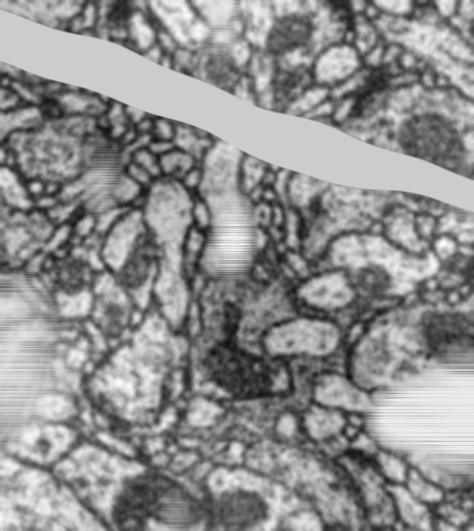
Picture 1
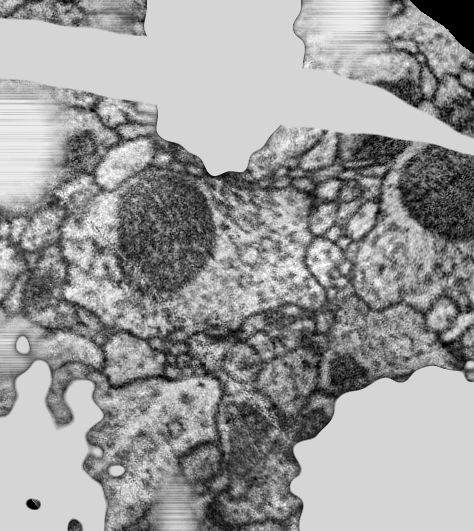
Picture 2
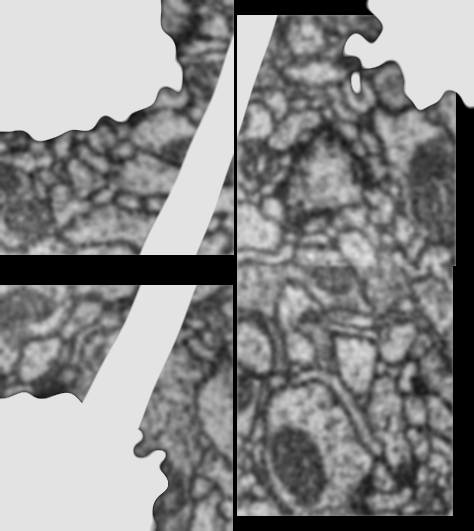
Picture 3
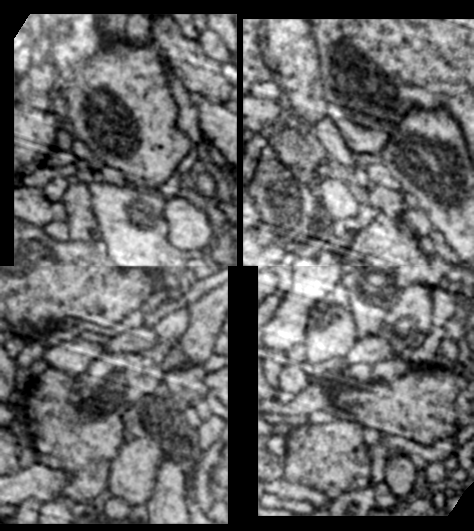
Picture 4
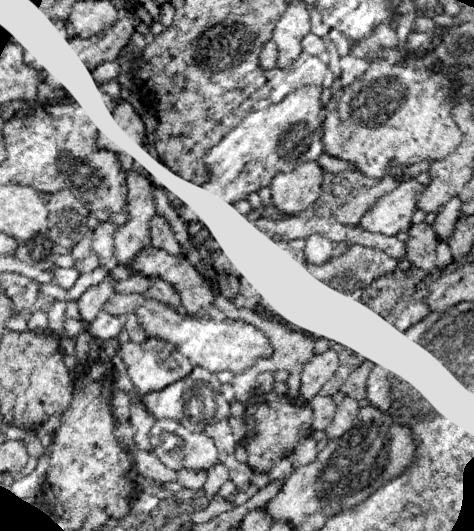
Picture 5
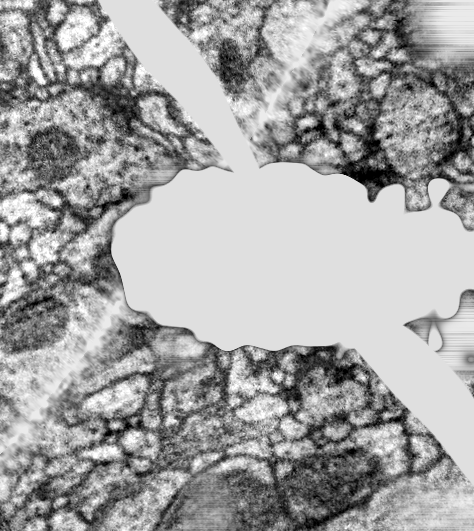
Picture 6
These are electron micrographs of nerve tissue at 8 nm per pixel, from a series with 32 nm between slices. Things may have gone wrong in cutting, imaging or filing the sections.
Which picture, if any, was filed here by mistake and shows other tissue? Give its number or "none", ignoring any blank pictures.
2

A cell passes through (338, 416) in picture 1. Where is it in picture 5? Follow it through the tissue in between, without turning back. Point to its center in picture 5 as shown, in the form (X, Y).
(421, 245)

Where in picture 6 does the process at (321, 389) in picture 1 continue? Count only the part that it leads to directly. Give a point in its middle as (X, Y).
(118, 402)

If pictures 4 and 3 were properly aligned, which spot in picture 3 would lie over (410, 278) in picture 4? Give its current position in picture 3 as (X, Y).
(279, 137)

